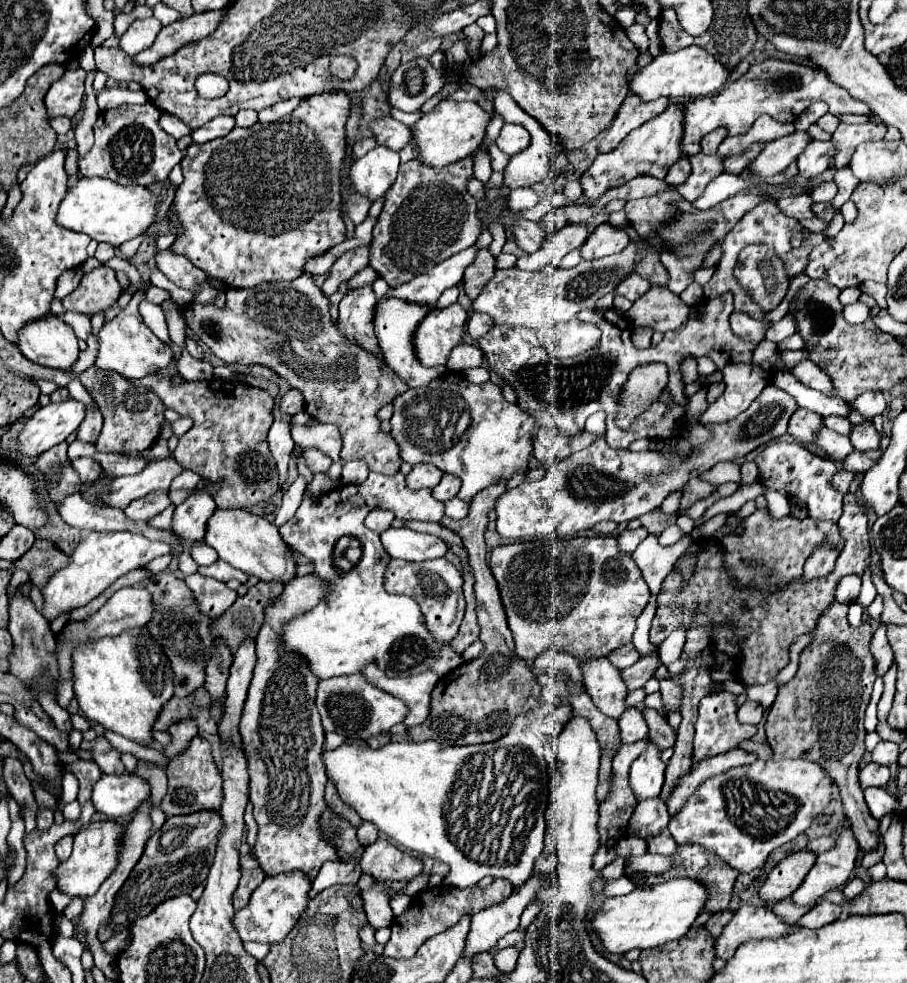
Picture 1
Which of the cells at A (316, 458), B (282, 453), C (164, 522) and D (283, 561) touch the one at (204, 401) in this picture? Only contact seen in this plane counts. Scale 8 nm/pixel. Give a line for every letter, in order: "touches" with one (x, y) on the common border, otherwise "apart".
A: apart
B: touches (271, 453)
C: apart
D: touches (231, 508)

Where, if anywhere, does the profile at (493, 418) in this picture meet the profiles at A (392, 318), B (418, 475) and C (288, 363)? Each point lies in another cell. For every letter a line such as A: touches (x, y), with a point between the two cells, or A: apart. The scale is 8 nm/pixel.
A: touches (424, 386)
B: touches (431, 464)
C: touches (398, 446)

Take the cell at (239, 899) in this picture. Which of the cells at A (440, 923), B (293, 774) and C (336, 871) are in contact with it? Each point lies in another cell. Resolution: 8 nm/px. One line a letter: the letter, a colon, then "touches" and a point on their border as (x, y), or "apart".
A: apart
B: touches (260, 866)
C: apart

